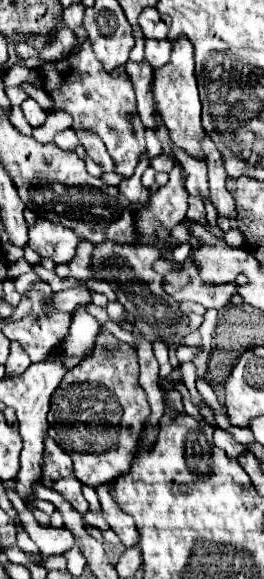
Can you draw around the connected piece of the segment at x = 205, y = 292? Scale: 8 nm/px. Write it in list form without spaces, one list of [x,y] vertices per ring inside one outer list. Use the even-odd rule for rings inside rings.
[[[184,262],[180,270],[174,270],[162,280],[166,292],[174,296],[176,302],[198,302],[206,308],[220,310],[230,304],[232,294],[236,294],[236,284],[210,284],[202,280],[194,264]]]

